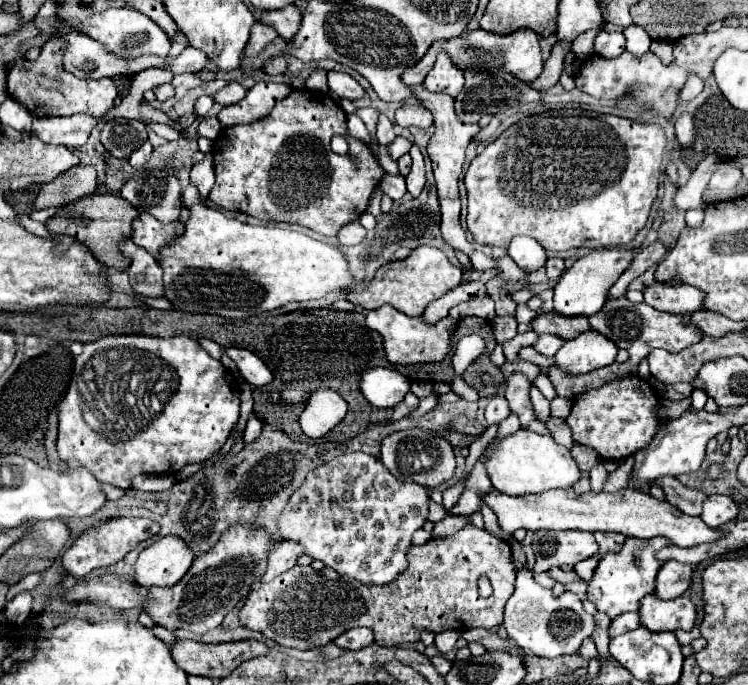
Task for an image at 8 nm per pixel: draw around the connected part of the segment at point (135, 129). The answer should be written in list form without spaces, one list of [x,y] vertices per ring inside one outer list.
[[[117,118],[105,122],[101,130],[101,144],[115,158],[129,158],[133,150],[137,150],[147,140],[145,124],[139,120]]]

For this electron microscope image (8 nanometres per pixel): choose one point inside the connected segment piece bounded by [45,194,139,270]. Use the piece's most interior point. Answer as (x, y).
(100, 221)

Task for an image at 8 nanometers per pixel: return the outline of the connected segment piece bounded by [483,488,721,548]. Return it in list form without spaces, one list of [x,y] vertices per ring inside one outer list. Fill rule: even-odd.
[[[573,488],[565,490],[553,490],[543,492],[539,496],[535,494],[521,494],[521,496],[509,496],[501,494],[497,490],[491,490],[483,496],[483,504],[489,506],[497,518],[499,526],[505,534],[513,534],[517,528],[525,530],[587,530],[587,532],[621,532],[625,536],[635,538],[655,538],[663,536],[675,546],[695,546],[703,542],[717,540],[721,536],[719,530],[709,528],[699,516],[687,516],[669,502],[659,502],[651,494],[641,490],[621,490],[621,492],[585,492],[575,494]]]

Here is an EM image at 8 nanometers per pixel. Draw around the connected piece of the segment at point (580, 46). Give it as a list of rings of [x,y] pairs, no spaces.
[[[603,26],[601,28],[595,28],[595,30],[589,30],[589,32],[583,32],[583,36],[577,36],[577,40],[573,42],[571,50],[573,50],[573,54],[579,60],[585,60],[587,56],[593,54],[593,40],[595,40],[595,36],[597,36],[599,30],[603,30]]]

